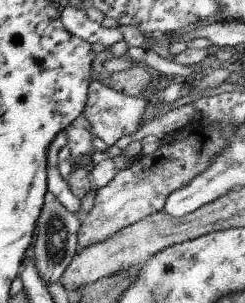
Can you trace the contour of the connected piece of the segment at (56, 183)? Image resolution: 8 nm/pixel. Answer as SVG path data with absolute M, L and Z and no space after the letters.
M58 132L51 144L46 148L45 153L45 172L47 192L56 198L60 205L70 213L76 213L80 209L80 202L69 192L67 182L60 177L57 170L58 151L66 145L64 132Z

